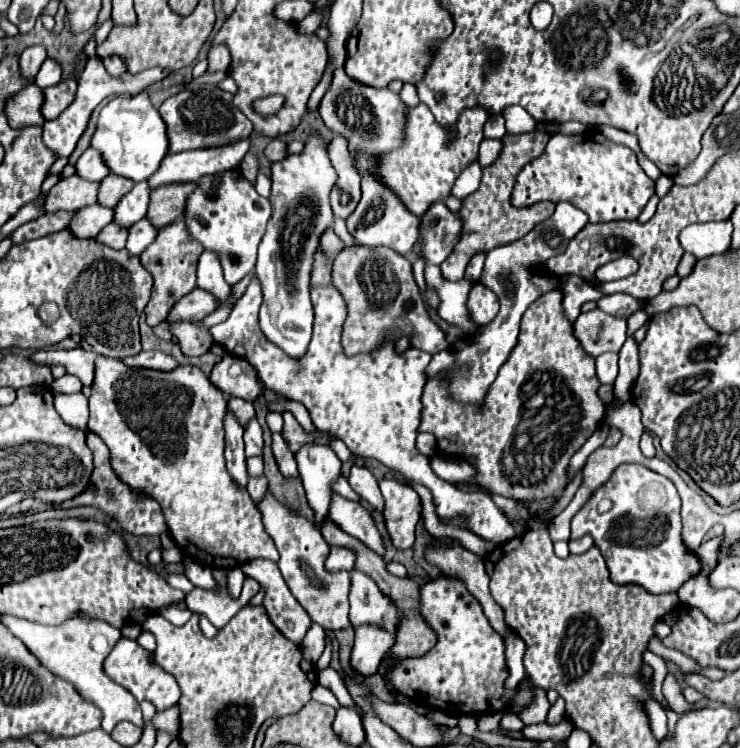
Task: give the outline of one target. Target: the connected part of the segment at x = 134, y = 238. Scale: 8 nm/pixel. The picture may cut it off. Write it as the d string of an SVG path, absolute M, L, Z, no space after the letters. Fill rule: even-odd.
M137 221L135 225L129 227L129 237L125 243L125 249L129 251L129 255L141 255L143 249L157 237L157 229L147 221Z

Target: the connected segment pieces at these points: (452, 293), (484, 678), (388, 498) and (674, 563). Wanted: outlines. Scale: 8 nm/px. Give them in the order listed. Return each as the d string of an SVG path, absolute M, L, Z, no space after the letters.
M427 265L425 267L425 281L427 285L437 293L439 297L439 307L437 313L451 325L457 325L465 335L473 335L477 331L471 321L467 321L467 293L471 289L471 281L447 281L441 275L441 269L437 265Z
M437 577L429 579L419 587L419 613L425 619L425 623L437 633L437 643L423 657L407 657L395 661L395 665L391 665L387 671L387 683L395 691L405 695L411 703L427 709L439 709L453 717L491 715L511 709L515 705L513 699L519 693L519 687L515 689L505 687L505 681L509 677L509 667L505 661L505 641L491 627L479 601L471 597L471 593L467 593L467 589L463 589L463 585L459 585L455 579Z
M381 479L379 489L385 499L383 515L393 545L399 545L401 550L412 548L415 527L421 519L419 495L395 479Z
M619 465L611 479L593 493L587 507L583 507L577 517L571 521L571 539L579 539L583 535L591 535L601 555L607 561L611 581L625 585L637 583L643 585L649 593L667 593L677 591L687 579L699 573L699 559L683 545L681 539L681 499L677 487L663 475L649 471L639 465Z

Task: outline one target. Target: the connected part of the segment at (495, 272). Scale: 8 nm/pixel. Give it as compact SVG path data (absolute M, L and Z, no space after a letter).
M567 201L557 203L555 215L557 215L555 221L547 219L547 221L539 223L537 227L533 227L525 237L521 237L509 245L501 245L487 253L481 283L499 297L499 303L501 303L499 315L495 317L495 321L491 325L481 327L475 333L475 337L471 337L473 343L467 343L463 349L459 349L455 353L447 351L447 349L441 353L435 353L431 359L431 365L425 369L427 379L435 379L437 375L449 377L447 387L449 387L449 395L453 401L463 403L463 405L483 407L485 395L487 395L491 383L495 381L499 367L505 363L509 351L515 347L515 341L519 335L519 321L521 321L525 309L541 295L555 289L555 285L557 285L555 275L547 275L547 273L535 275L535 271L543 265L543 261L563 253L567 243L571 241L571 237L575 237L575 233L579 233L587 225L587 215Z

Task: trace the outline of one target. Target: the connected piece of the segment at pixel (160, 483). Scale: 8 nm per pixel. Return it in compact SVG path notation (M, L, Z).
M99 357L99 361L95 361L95 385L89 409L89 431L97 433L107 443L111 451L111 467L133 489L157 497L167 521L167 533L173 537L183 557L225 571L241 567L253 559L279 559L275 543L263 527L261 511L247 491L239 493L239 489L235 489L235 483L225 469L223 417L227 413L227 401L199 367L187 365L173 371L135 369L123 365L119 359Z

